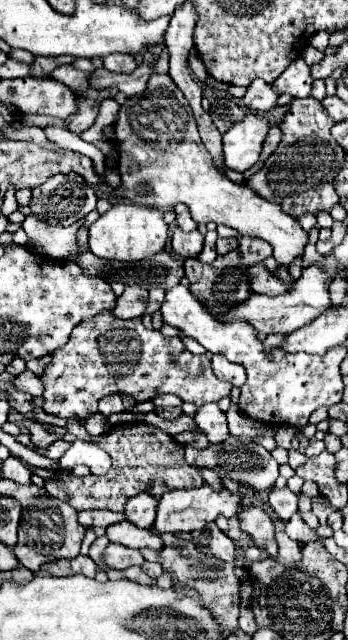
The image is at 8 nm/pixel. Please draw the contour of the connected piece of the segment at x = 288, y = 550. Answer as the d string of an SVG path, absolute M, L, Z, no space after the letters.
M283 530L277 532L277 544L279 544L277 562L281 562L281 564L297 564L301 560L301 546L299 546L299 542L291 540Z

